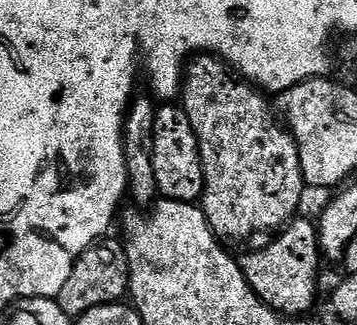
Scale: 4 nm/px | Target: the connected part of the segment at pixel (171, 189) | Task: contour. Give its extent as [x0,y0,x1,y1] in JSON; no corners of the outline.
[154,103,205,202]

